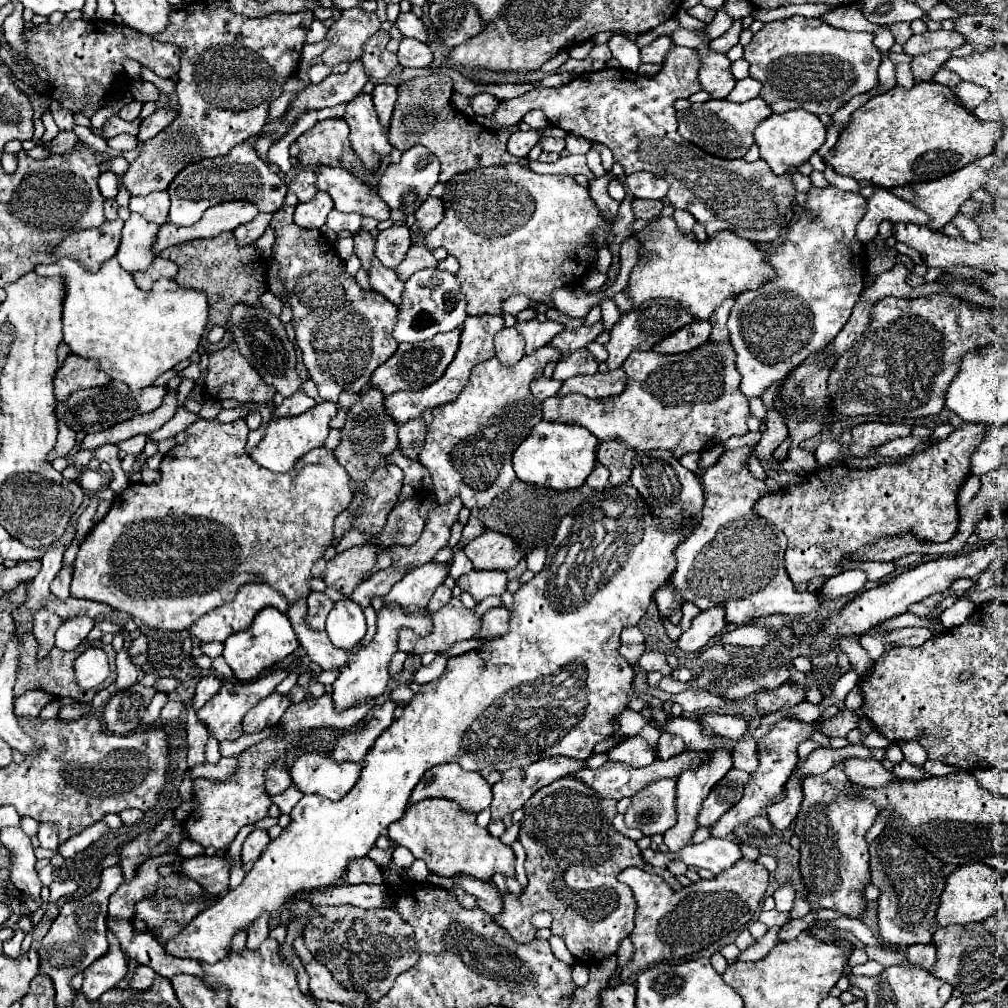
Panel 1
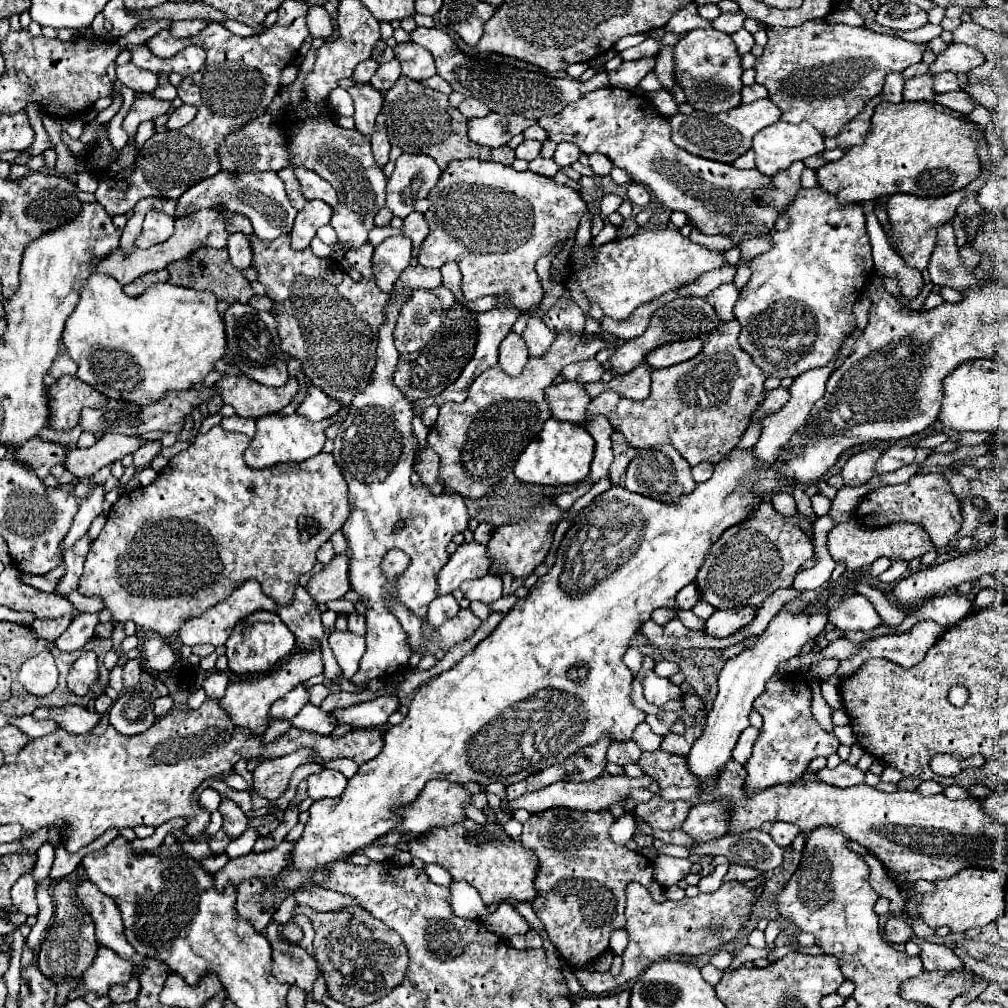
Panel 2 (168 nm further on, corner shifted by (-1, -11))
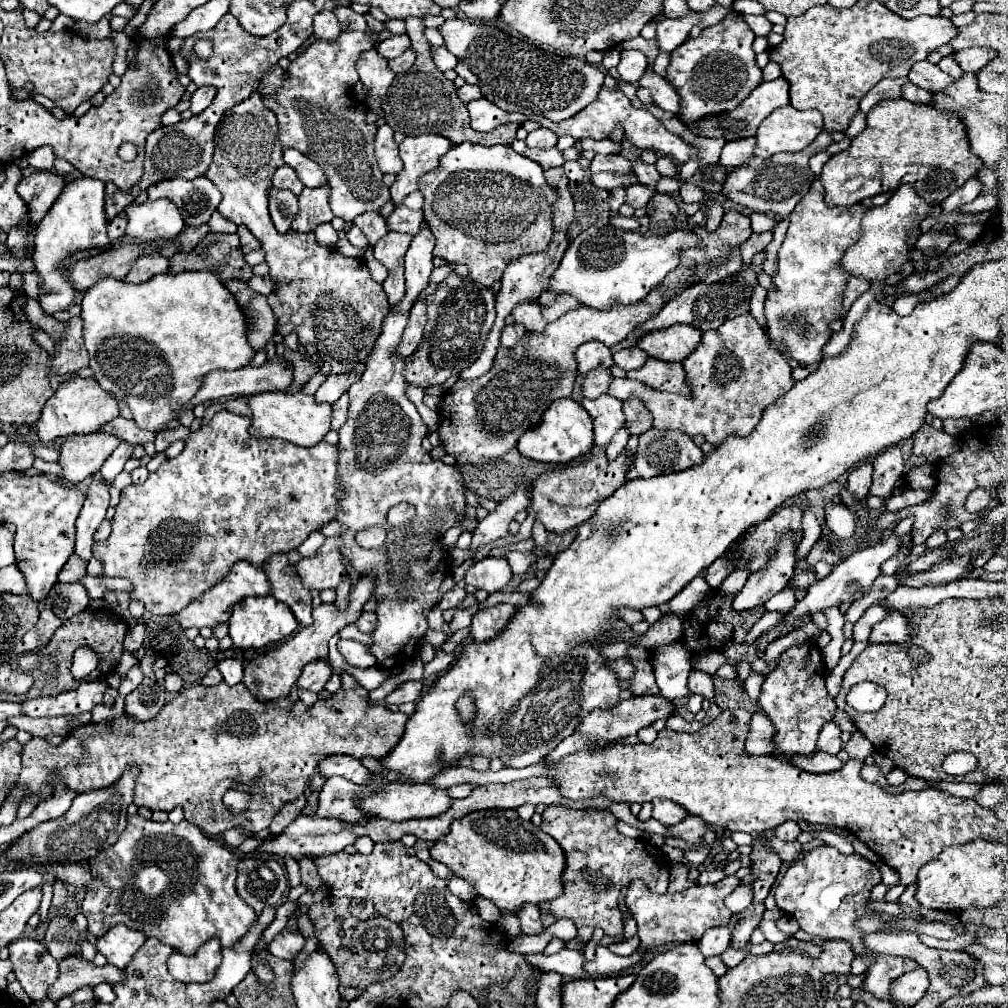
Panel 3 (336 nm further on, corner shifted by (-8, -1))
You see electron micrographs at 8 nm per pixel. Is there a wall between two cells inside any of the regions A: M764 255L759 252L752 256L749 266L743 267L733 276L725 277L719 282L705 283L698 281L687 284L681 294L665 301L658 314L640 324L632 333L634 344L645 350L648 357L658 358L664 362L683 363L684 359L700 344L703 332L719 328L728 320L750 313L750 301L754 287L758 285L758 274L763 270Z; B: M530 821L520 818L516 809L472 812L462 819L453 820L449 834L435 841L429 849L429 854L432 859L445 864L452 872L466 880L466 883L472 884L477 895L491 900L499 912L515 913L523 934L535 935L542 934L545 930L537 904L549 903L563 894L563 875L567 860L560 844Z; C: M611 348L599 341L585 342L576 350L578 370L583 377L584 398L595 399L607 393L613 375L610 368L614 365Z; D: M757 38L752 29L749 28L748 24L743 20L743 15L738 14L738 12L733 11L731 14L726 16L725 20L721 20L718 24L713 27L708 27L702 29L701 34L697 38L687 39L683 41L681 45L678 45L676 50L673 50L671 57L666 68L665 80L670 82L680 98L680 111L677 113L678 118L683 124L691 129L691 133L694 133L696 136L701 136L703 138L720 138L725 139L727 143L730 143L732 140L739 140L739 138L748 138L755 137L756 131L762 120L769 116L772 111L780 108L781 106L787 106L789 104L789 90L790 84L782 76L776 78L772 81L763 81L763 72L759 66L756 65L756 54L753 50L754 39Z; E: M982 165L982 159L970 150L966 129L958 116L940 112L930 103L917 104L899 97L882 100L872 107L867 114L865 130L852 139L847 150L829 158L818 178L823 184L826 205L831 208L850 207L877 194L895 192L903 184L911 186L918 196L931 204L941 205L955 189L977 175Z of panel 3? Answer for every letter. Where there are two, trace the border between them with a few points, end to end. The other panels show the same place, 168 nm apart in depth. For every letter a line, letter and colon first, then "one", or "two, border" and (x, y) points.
A: two, border (702, 332), (693, 325), (677, 323), (661, 329), (647, 331), (634, 340)
B: two, border (536, 905), (527, 903), (515, 913)
C: two, border (609, 368), (603, 366), (595, 367), (583, 377)
D: two, border (763, 81), (733, 109), (703, 117), (693, 125), (692, 129)
E: one

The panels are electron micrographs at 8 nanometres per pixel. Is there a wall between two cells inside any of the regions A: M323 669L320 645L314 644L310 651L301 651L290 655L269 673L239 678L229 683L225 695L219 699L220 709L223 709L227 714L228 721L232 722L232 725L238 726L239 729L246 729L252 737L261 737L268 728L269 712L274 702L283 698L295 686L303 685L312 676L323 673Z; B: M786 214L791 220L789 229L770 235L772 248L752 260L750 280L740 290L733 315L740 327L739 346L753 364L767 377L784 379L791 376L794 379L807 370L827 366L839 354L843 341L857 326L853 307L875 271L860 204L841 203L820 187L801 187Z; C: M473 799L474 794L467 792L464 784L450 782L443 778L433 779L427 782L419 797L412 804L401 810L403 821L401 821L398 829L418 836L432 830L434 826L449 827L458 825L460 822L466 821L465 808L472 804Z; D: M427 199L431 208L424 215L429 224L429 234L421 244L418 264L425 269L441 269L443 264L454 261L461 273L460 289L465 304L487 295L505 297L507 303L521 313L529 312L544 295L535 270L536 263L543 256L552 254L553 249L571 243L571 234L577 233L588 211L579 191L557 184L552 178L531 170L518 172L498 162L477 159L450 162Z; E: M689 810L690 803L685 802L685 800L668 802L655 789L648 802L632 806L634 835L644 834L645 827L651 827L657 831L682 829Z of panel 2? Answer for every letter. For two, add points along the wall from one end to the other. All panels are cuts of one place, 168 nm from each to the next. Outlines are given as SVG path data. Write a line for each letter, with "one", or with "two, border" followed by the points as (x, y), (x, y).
A: one
B: one
C: one
D: one
E: one

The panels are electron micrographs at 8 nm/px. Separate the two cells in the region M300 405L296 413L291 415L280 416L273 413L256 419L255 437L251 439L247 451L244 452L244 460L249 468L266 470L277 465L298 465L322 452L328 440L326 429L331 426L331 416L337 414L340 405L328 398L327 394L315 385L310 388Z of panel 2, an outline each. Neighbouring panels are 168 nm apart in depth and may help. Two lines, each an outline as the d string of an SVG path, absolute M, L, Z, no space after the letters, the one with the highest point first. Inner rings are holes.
M315 385L310 388L307 397L300 405L296 414L307 418L310 422L331 419L331 416L337 414L340 409L339 403L335 403L331 398L328 398L327 394L324 394L323 390Z
M278 413L261 416L256 419L255 437L244 452L245 463L253 470L266 470L277 465L298 465L322 452L328 440L326 429L331 424L331 419L310 422L296 413L287 416L280 416Z

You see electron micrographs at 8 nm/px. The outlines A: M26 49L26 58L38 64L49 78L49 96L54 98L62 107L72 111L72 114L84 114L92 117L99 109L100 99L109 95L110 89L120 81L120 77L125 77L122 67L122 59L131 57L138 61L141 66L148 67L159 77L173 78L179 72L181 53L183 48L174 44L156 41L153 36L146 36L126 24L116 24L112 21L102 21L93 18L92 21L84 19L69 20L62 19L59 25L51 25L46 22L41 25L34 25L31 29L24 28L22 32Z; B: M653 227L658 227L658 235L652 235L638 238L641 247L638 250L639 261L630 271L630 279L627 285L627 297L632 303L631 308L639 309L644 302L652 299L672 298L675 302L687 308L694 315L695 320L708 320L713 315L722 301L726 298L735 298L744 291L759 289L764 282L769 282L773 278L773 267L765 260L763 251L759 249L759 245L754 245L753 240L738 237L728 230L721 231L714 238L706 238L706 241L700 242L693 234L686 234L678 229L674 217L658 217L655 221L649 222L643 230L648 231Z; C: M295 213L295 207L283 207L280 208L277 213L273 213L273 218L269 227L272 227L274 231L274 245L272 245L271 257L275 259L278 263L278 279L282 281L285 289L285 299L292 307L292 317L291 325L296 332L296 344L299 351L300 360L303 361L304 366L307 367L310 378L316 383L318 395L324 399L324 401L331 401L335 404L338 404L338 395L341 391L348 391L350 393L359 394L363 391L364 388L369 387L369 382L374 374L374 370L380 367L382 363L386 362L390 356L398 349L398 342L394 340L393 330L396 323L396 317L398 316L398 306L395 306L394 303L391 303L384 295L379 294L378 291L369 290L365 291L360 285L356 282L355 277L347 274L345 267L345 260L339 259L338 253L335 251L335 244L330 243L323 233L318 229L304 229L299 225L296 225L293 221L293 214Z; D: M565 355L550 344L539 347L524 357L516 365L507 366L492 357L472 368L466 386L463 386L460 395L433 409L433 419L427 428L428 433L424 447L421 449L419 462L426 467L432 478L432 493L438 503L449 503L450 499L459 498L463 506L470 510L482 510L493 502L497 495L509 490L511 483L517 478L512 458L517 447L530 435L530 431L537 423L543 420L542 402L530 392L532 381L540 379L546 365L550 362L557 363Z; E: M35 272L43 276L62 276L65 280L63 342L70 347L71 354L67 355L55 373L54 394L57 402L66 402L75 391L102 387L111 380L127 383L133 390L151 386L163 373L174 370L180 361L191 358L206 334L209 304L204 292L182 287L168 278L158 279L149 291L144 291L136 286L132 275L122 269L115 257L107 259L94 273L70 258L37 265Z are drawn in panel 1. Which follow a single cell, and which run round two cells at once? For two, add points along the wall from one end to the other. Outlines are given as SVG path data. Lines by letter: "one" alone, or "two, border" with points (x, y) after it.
A: one
B: one
C: one
D: one
E: two, border (71, 354), (75, 353), (95, 360), (97, 366), (111, 379)

